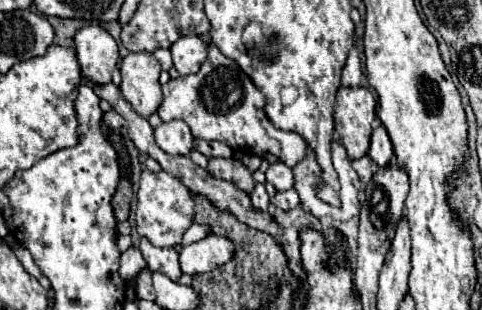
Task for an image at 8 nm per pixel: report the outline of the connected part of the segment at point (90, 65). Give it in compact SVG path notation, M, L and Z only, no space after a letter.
M99 24L81 28L73 40L83 78L97 86L109 84L111 74L119 62L117 42Z

